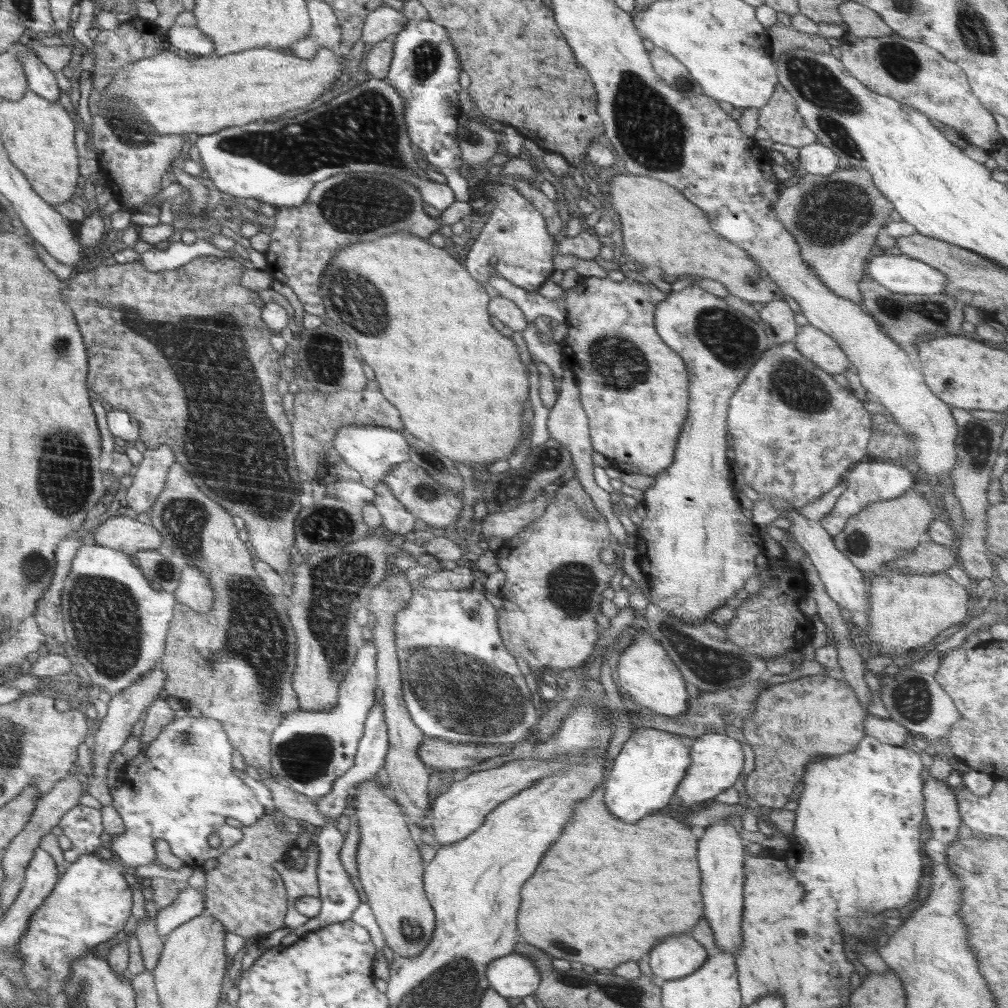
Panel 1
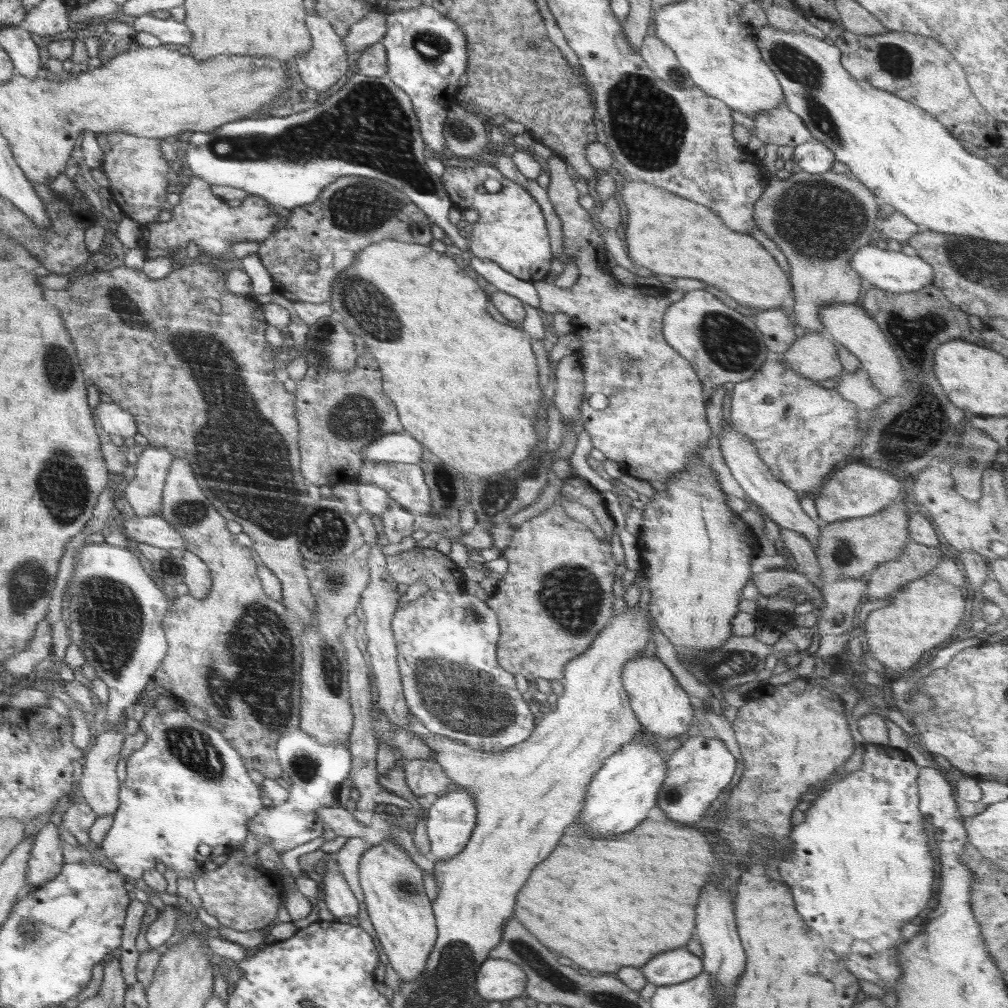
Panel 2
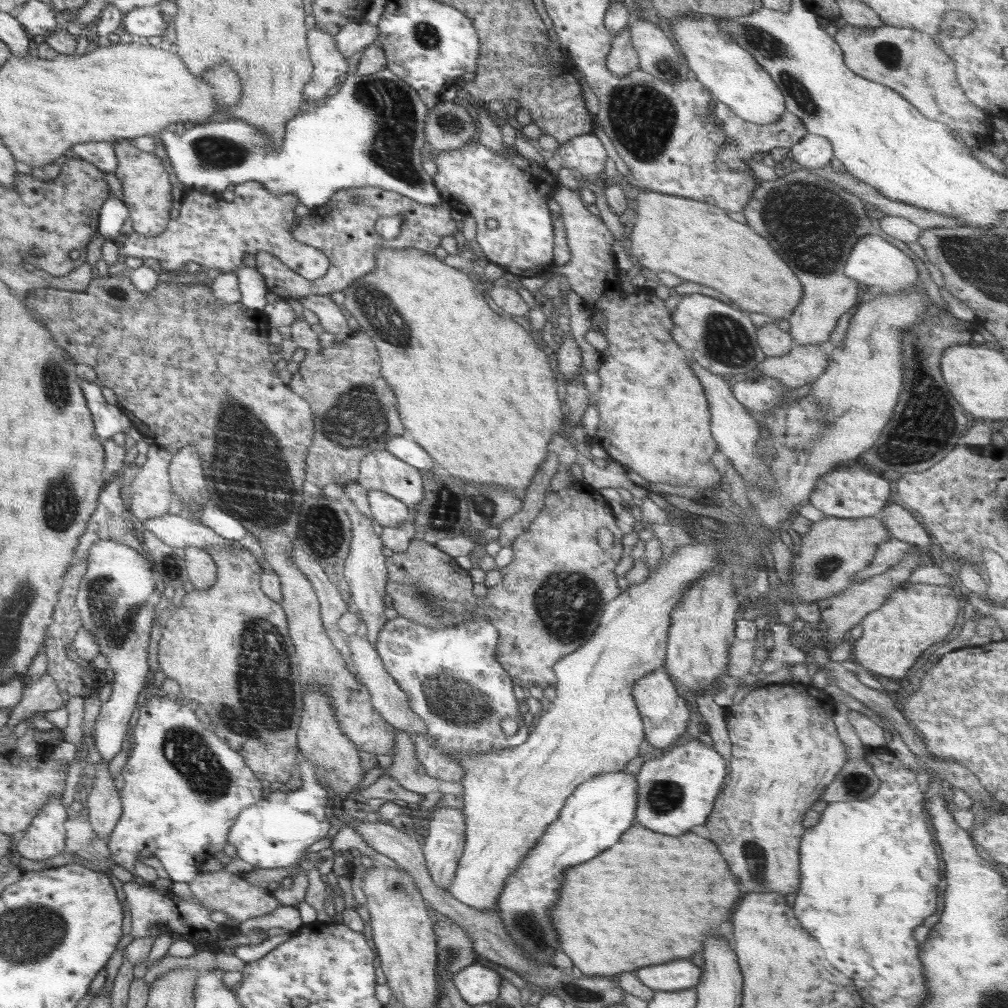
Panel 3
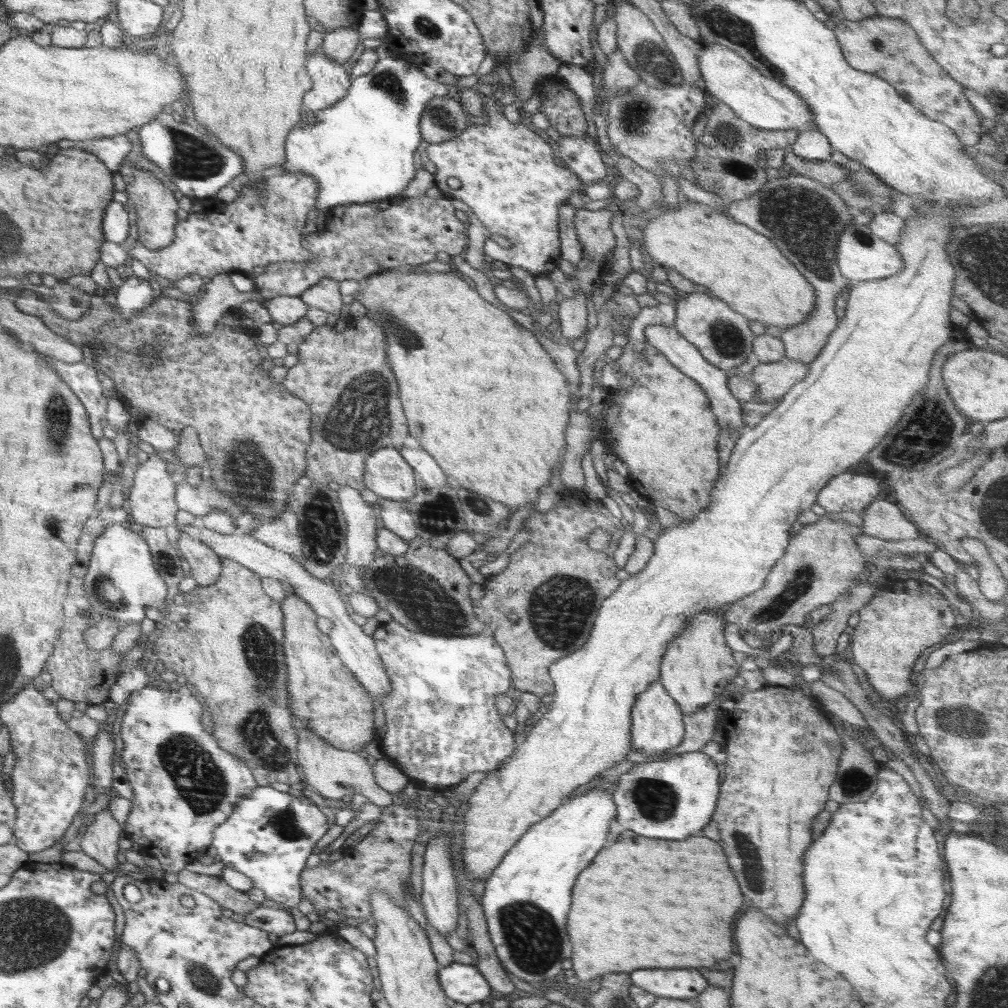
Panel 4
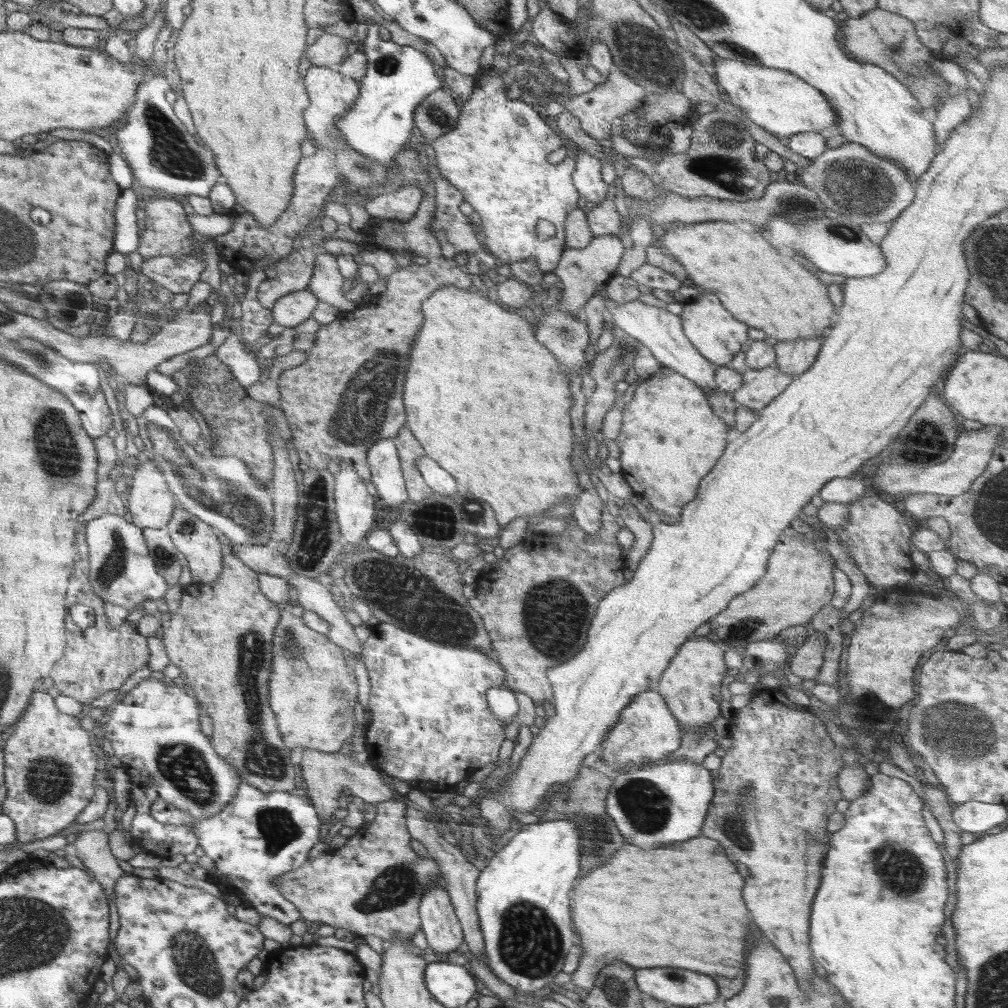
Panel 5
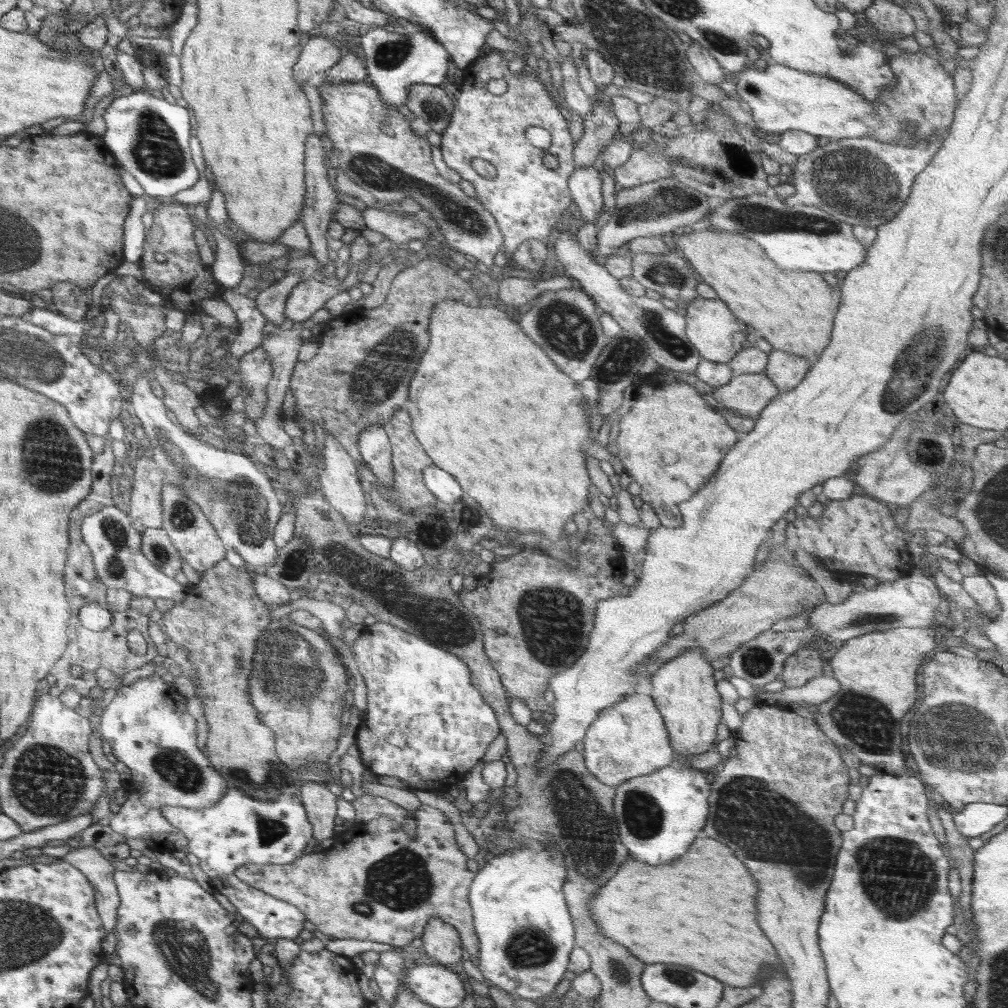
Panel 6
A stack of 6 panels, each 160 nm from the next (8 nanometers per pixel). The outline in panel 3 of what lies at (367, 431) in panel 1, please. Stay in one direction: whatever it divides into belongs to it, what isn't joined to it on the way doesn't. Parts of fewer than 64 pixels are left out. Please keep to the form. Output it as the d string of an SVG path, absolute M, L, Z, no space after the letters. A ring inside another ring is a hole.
M408 432L391 438L386 442L384 449L387 450L389 454L392 454L403 462L410 464L410 466L414 466L414 468L420 470L420 472L432 470L436 464L426 453L426 450L414 442L414 439L408 434Z

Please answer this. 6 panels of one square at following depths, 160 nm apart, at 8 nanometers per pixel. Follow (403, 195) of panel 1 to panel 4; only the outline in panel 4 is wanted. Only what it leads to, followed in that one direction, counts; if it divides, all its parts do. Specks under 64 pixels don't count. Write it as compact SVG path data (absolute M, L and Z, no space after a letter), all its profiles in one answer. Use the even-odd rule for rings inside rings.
M424 194L414 198L392 196L378 202L332 207L322 213L319 230L301 239L312 259L306 263L280 261L266 265L254 279L254 290L266 304L276 297L299 296L323 278L339 283L342 280L362 282L374 273L429 263L436 260L438 252L446 252L450 257L463 254L469 242L466 236L468 225L454 215L451 201L445 196L428 198Z

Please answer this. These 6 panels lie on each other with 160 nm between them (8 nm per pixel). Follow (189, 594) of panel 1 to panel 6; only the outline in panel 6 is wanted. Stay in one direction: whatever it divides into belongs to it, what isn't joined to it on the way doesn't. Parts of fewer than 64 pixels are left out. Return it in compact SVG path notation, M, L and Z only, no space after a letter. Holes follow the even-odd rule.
M166 480L165 489L161 493L161 504L164 510L164 521L162 529L169 534L169 539L173 540L173 545L185 557L188 563L200 575L213 568L217 562L224 560L226 548L220 542L221 538L216 536L216 528L208 522L204 511L198 504L194 503L177 484Z

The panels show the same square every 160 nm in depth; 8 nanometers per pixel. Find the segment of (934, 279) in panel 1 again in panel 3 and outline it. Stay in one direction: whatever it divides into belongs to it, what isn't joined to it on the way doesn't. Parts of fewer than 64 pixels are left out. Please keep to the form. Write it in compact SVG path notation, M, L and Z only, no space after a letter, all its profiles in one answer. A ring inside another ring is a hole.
M868 232L854 245L848 256L844 274L855 281L866 284L873 290L894 291L900 288L907 288L917 282L918 269L914 262L898 247L888 243L880 235Z

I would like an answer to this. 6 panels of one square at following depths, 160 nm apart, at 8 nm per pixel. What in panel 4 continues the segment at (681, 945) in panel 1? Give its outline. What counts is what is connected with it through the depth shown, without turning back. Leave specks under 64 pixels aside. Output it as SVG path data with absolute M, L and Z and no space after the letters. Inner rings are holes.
M672 968L641 969L629 974L631 984L639 986L658 998L695 1000L710 985L699 969Z

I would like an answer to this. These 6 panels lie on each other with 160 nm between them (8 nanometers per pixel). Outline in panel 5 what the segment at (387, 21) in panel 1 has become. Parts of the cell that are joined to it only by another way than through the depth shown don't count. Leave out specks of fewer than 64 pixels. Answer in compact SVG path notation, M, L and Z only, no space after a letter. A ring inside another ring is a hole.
M325 32L312 46L306 46L303 57L311 62L311 66L325 66L336 71L347 57L346 51L346 39Z

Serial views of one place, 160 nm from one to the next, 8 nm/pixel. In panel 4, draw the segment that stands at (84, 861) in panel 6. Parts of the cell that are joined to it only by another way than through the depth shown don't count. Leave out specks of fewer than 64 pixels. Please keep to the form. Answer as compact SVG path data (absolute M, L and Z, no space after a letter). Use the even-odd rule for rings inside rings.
M110 809L96 813L93 821L87 823L87 829L80 842L81 850L97 860L102 866L118 872L118 838L123 828L114 818Z

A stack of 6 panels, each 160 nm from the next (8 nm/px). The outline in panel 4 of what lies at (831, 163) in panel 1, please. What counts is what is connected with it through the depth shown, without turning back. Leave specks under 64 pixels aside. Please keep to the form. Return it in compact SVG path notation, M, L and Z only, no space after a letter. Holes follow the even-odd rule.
M816 128L802 130L792 145L792 153L807 161L829 160L834 152L828 138Z

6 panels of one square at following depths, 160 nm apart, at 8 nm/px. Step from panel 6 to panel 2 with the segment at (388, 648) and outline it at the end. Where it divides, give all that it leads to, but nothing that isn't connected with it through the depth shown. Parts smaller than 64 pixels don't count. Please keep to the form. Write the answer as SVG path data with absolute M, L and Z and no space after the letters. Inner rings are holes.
M430 588L418 600L397 609L391 620L409 712L434 734L492 753L525 742L534 727L533 714L516 687L514 674L498 666L496 616L476 596Z

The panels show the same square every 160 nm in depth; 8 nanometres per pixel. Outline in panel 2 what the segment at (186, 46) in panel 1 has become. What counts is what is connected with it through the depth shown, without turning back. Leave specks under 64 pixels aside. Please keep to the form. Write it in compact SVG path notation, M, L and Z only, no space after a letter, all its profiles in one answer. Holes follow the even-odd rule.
M148 13L130 19L129 23L137 33L149 32L158 38L162 45L170 48L184 48L192 40L190 29L183 22L176 22L172 17L168 20L159 20Z

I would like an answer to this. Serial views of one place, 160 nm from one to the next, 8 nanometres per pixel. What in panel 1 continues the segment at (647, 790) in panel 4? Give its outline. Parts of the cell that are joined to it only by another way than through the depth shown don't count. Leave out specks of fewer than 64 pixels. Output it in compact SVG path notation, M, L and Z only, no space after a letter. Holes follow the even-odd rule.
M706 733L694 739L690 747L691 765L685 772L685 777L678 783L676 796L682 806L694 806L700 802L714 799L723 790L729 789L738 780L744 766L742 746L734 738L725 733Z

